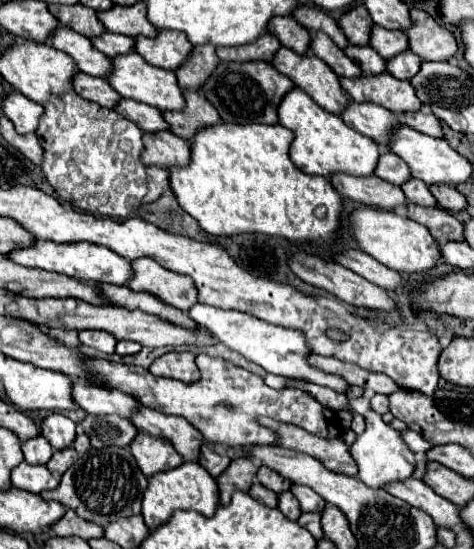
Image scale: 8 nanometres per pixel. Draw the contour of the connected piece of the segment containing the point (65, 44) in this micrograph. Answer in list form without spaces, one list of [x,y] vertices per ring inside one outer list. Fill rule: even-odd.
[[[59,27],[51,37],[51,45],[55,49],[71,55],[81,73],[95,75],[95,77],[109,77],[111,75],[113,61],[107,55],[103,55],[101,51],[97,51],[91,45],[91,39],[87,39],[85,35],[77,35],[77,31],[71,31],[67,27]]]

